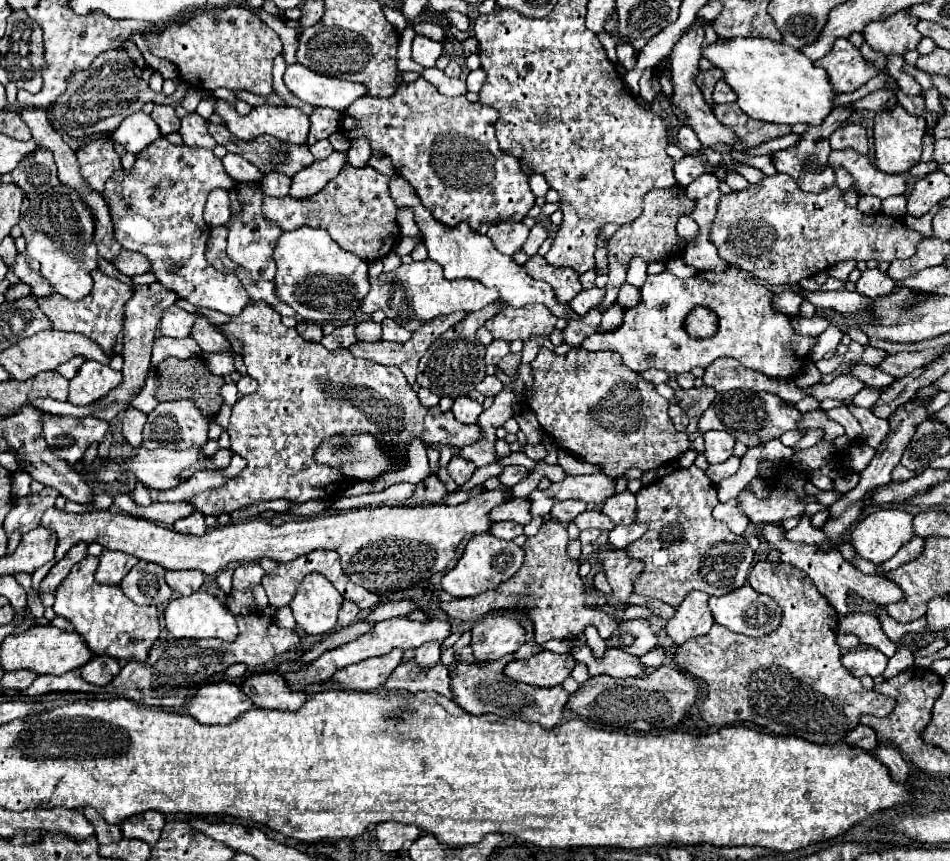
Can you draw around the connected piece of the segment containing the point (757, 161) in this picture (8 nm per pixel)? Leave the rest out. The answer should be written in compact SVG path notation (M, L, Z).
M729 147L729 150L731 150L731 155L733 156L733 158L735 158L735 160L742 161L761 170L766 176L777 173L777 170L771 162L770 155L753 157L737 152L733 147Z

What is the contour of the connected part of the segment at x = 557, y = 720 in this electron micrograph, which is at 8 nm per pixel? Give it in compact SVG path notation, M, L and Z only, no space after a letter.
M467 646L459 652L459 668L455 670L453 678L453 692L455 692L455 702L467 710L469 714L481 716L481 714L497 714L501 718L519 718L523 722L537 722L543 728L555 728L561 724L565 704L569 700L569 692L563 686L555 688L533 688L529 684L521 684L515 680L509 680L503 676L503 666L511 662L513 656L503 656L495 662L487 664L477 664L473 662L473 650Z

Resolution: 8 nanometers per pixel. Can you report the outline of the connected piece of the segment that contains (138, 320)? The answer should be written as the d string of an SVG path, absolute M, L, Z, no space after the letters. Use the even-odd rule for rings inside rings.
M153 282L149 286L137 286L135 288L135 294L133 298L125 304L125 324L123 324L123 358L125 358L125 364L123 364L123 382L111 390L107 396L103 396L101 400L95 402L95 406L99 408L105 408L107 404L131 404L137 394L141 392L143 384L145 384L145 378L147 378L147 370L149 370L149 362L151 362L151 348L153 348L153 340L155 340L155 328L161 320L161 314L177 304L177 294L173 294L171 290L165 290L159 282Z

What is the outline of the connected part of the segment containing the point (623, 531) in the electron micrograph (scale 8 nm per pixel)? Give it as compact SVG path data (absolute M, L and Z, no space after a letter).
M629 524L629 526L615 526L609 532L609 544L615 550L623 550L625 546L629 546L631 542L639 540L645 534L645 526L643 524Z

